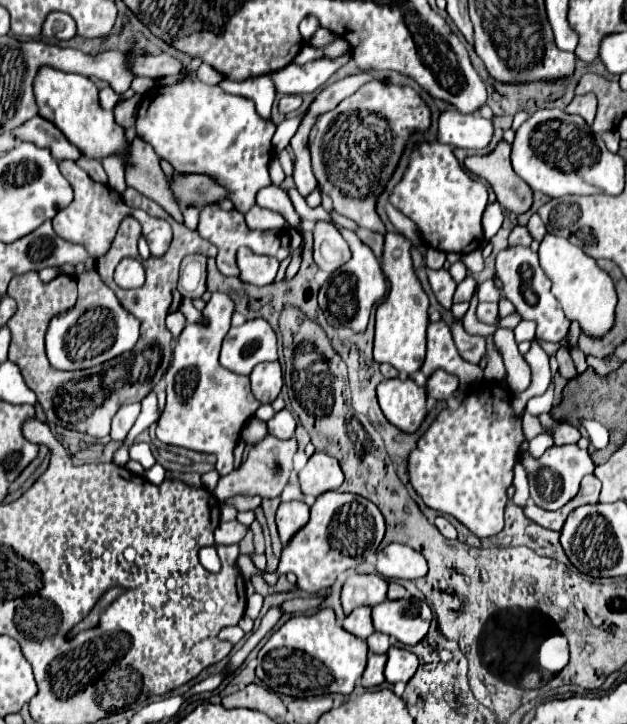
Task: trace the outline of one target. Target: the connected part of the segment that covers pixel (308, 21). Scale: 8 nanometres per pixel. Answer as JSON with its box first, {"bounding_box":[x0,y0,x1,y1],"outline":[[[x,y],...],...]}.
{"bounding_box":[301,17,319,39],"outline":[[[305,17],[301,21],[301,35],[303,35],[303,39],[309,39],[311,35],[315,35],[317,29],[319,29],[319,21],[315,17]]]}

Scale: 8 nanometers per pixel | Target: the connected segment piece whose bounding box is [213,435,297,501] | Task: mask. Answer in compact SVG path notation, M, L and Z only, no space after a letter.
M267 435L259 445L251 447L247 461L239 469L235 469L227 477L219 479L219 483L217 483L215 491L213 491L215 497L219 501L231 499L231 497L237 497L237 495L247 495L247 497L259 495L263 499L279 497L281 491L285 489L287 481L289 481L289 475L291 475L291 469L293 469L293 455L295 453L297 453L297 439L295 437L291 437L291 439L277 439L273 435Z

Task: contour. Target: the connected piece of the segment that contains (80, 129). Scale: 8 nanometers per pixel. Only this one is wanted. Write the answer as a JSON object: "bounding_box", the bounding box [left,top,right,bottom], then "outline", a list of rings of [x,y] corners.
{"bounding_box":[35,69,131,169],"outline":[[[41,69],[35,79],[35,99],[39,101],[39,115],[53,121],[85,157],[101,161],[111,155],[125,155],[125,169],[129,167],[131,143],[125,137],[125,129],[115,121],[113,111],[99,107],[99,89],[91,79],[77,73]]]}

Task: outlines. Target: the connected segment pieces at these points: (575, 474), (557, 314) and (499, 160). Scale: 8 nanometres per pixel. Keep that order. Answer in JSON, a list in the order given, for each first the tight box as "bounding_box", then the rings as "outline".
[{"bounding_box":[521,445,595,511],"outline":[[[553,445],[549,447],[541,457],[533,457],[531,453],[521,455],[521,465],[527,471],[529,477],[529,489],[531,489],[531,499],[535,501],[537,507],[547,509],[547,511],[557,511],[561,509],[569,499],[573,499],[579,491],[579,483],[585,475],[591,475],[595,471],[595,463],[589,455],[587,449],[579,449],[577,445]]]},{"bounding_box":[495,247,571,343],"outline":[[[507,247],[505,251],[497,255],[495,275],[503,281],[505,297],[517,307],[521,319],[537,323],[537,339],[557,343],[567,335],[571,323],[567,321],[567,317],[561,311],[559,301],[551,293],[551,281],[543,273],[537,253],[533,253],[527,247]]]},{"bounding_box":[463,141,533,213],"outline":[[[505,141],[495,147],[493,153],[483,157],[467,157],[463,163],[471,173],[485,179],[497,195],[497,201],[505,211],[527,213],[533,205],[531,187],[511,169],[511,145]]]}]

